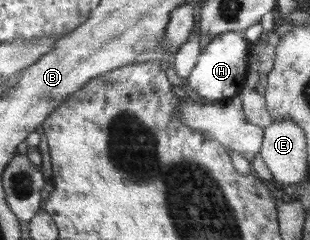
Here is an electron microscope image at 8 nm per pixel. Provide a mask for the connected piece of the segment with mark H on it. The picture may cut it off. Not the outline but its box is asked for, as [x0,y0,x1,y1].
[186,32,247,102]

